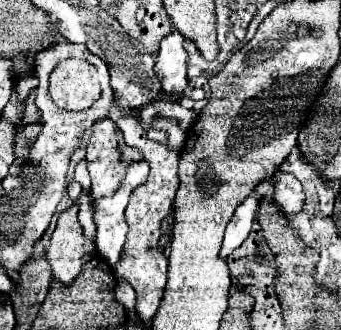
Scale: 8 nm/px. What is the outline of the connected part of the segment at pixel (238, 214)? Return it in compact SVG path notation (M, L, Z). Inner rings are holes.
M255 192L239 204L239 208L235 210L235 214L225 230L225 240L223 240L223 250L221 250L223 256L229 256L235 248L239 248L245 242L245 238L251 232L251 224L255 220L257 206L259 206L259 198Z

